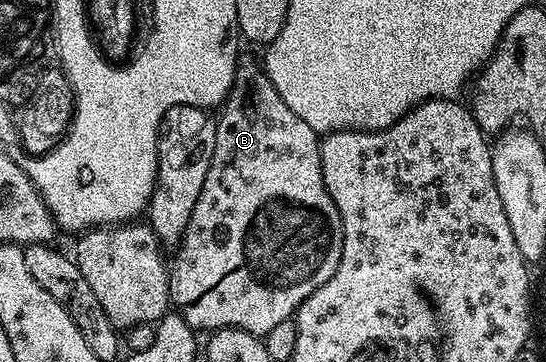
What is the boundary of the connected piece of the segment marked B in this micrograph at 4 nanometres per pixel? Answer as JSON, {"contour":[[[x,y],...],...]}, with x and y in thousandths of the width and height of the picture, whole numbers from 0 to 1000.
{"contour":[[[440,174],[432,185],[432,215],[425,246],[399,312],[392,439],[385,450],[385,472],[377,472],[377,506],[370,506],[370,539],[363,539],[363,561],[355,561],[355,594],[348,594],[348,616],[337,630],[337,652],[321,691],[321,699],[324,696],[322,713],[315,721],[315,757],[310,760],[308,776],[300,768],[300,721],[293,713],[295,680],[282,663],[278,627],[269,616],[229,616],[163,633],[145,646],[137,666],[137,727],[150,749],[158,782],[165,782],[172,815],[179,823],[179,837],[187,837],[187,859],[194,859],[201,892],[211,898],[214,912],[233,914],[256,890],[284,890],[302,862],[304,845],[300,840],[308,831],[310,809],[317,837],[322,840],[317,843],[321,862],[337,878],[337,890],[353,914],[441,909],[482,925],[495,914],[495,903],[529,884],[540,867],[544,848],[562,820],[575,815],[575,804],[582,804],[582,793],[590,793],[590,782],[597,782],[597,771],[604,771],[604,760],[612,760],[612,749],[619,749],[619,727],[626,715],[630,619],[590,494],[582,373],[562,340],[553,340],[553,329],[546,329],[546,318],[538,318],[538,307],[531,307],[531,296],[524,296],[516,262],[509,262],[509,251],[502,251],[502,229],[495,229],[495,218],[484,207],[484,193],[474,177],[447,180],[447,174]]]}

